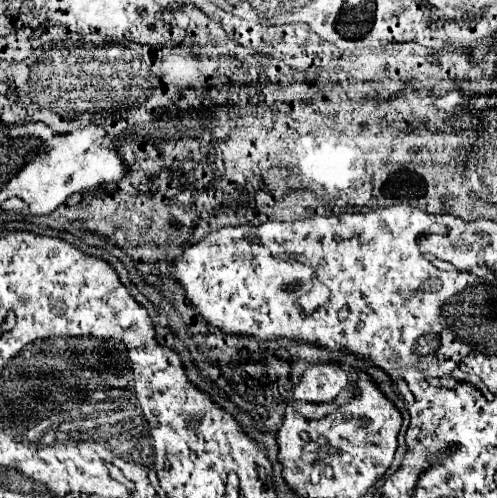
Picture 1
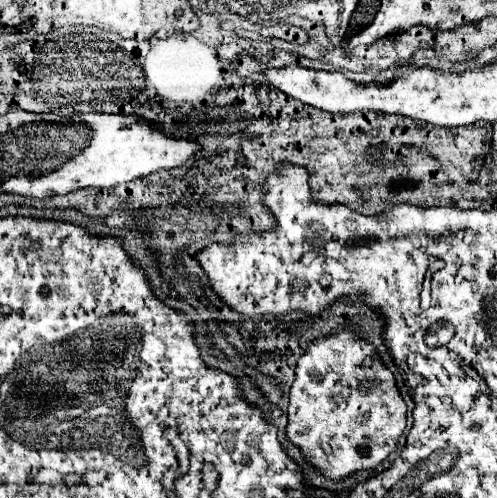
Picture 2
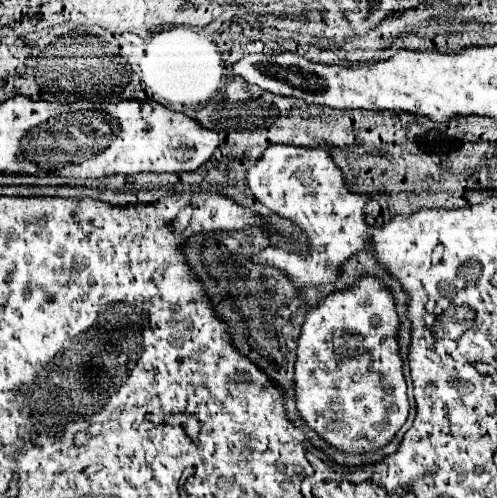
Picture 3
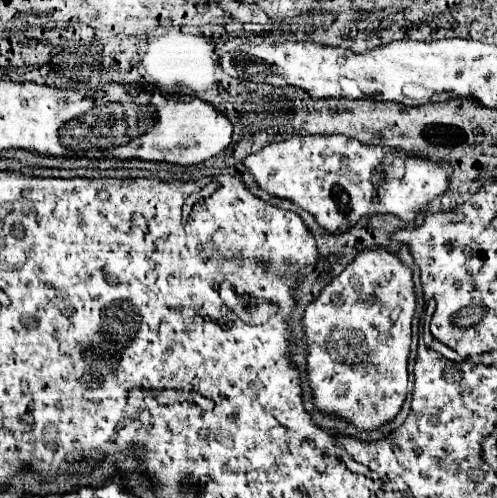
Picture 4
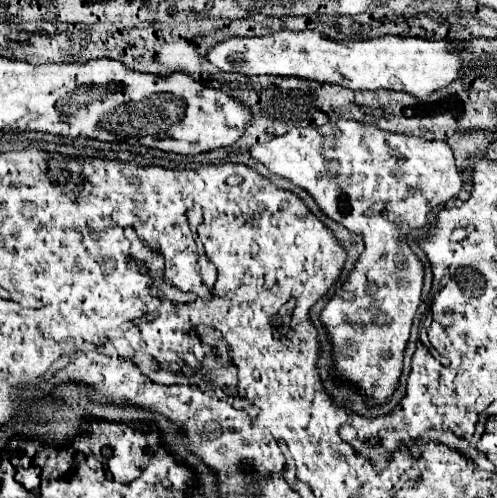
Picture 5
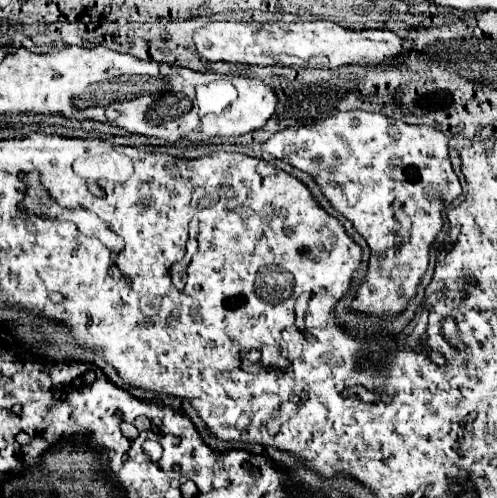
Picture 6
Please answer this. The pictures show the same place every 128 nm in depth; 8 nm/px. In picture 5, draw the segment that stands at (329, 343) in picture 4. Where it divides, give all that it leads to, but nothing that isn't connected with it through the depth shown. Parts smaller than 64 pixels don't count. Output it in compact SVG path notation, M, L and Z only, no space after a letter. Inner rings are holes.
M338 120L316 128L292 128L266 144L254 146L250 154L264 162L274 174L308 190L332 220L364 238L366 250L348 274L344 286L320 312L320 320L328 328L328 336L334 344L336 374L358 386L358 390L370 398L372 406L384 404L386 398L392 396L402 372L402 352L410 336L412 318L420 304L424 280L424 264L410 248L408 234L412 230L426 228L430 210L450 198L456 198L462 190L462 178L456 170L450 146L444 140L426 140L404 132L386 132L374 124Z

